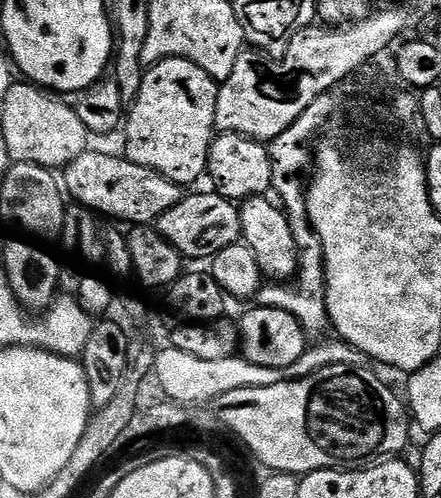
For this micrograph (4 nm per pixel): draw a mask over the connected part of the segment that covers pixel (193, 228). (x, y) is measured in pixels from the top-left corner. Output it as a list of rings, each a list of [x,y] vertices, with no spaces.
[[[189,193],[174,208],[170,208],[163,216],[157,218],[155,229],[185,259],[204,258],[210,260],[222,248],[230,248],[230,244],[241,241],[242,220],[240,208],[231,198],[223,198],[221,194]]]

